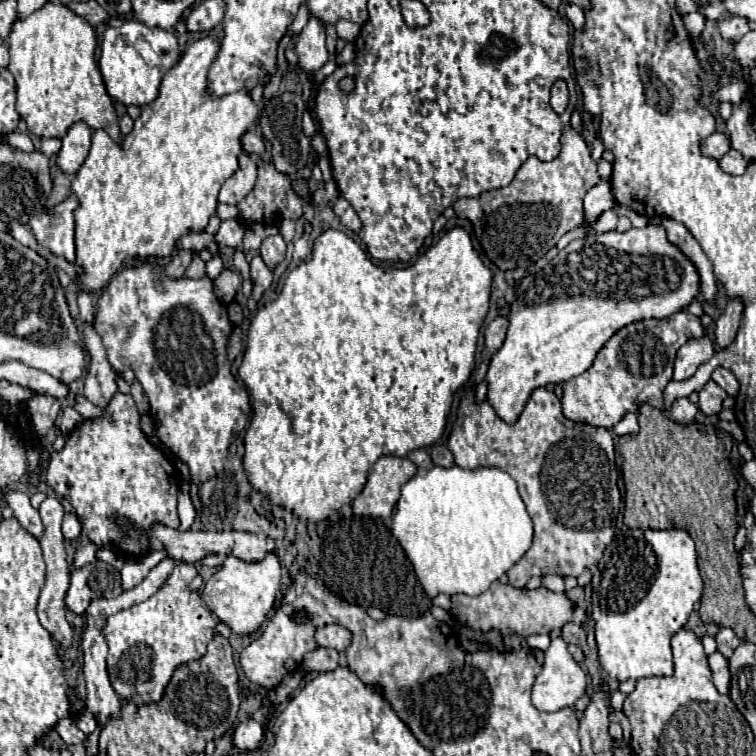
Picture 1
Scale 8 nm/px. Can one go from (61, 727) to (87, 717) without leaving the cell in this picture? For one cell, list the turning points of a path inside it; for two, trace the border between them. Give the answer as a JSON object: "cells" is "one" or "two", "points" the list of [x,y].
{"cells":"two","points":[[74,716],[74,720],[79,730],[82,730],[87,736]]}

